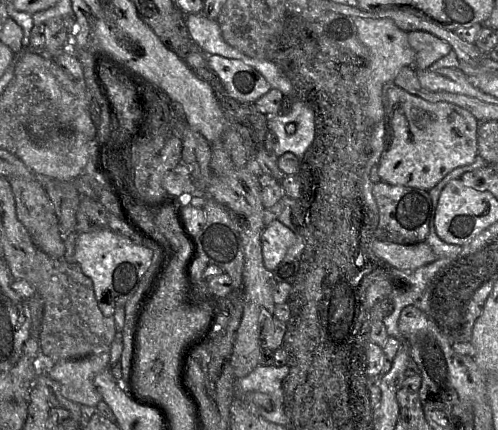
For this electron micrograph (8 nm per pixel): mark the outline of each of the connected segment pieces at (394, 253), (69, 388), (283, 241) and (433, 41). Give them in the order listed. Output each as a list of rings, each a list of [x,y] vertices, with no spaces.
[[[375,240],[373,251],[379,259],[400,270],[414,270],[432,263],[437,258],[426,241],[402,245]]]
[[[110,348],[81,359],[55,361],[47,375],[61,385],[61,392],[67,399],[96,407],[102,396],[95,388],[93,378],[110,367],[109,351]]]
[[[278,219],[266,225],[261,234],[262,258],[266,269],[273,271],[295,240],[294,231]]]
[[[416,30],[408,32],[407,35],[408,42],[415,51],[413,64],[415,70],[428,69],[452,50],[452,46],[448,42],[429,32]]]

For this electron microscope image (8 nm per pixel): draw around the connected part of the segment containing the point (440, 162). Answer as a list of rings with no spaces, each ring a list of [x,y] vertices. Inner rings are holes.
[[[392,84],[386,96],[385,150],[379,163],[382,182],[429,191],[449,172],[471,164],[478,155],[480,122],[467,110],[444,101],[431,102]]]

